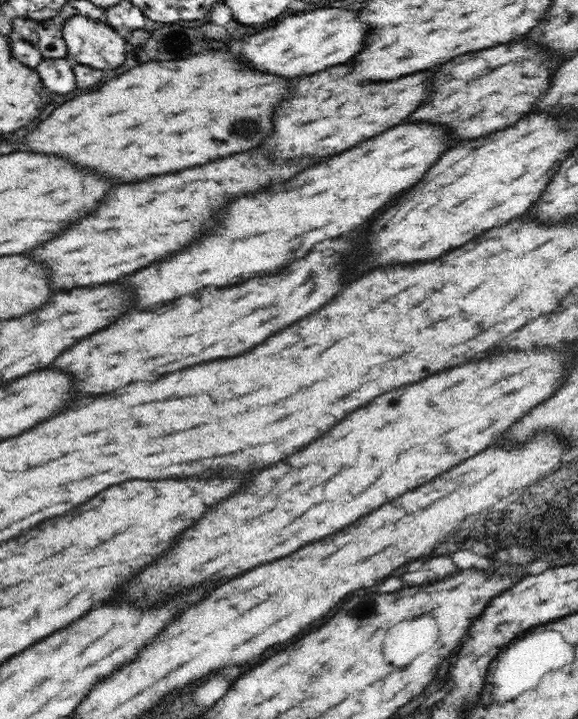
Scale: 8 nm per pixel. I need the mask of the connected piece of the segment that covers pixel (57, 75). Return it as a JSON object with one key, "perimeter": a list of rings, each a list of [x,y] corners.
{"perimeter":[[[44,58],[36,69],[48,90],[58,94],[68,94],[76,88],[73,65],[64,58]]]}

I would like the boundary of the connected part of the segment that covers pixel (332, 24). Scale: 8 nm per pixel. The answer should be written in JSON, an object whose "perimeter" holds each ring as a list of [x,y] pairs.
{"perimeter":[[[312,10],[296,16],[286,16],[276,26],[262,30],[254,36],[246,36],[242,42],[240,60],[248,62],[252,68],[276,76],[302,76],[316,74],[330,66],[344,64],[354,58],[362,48],[370,26],[360,20],[358,10]]]}

